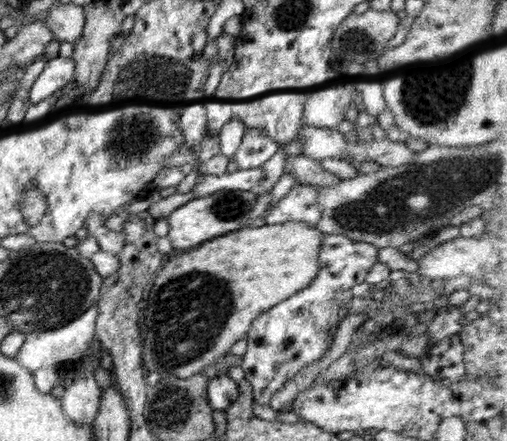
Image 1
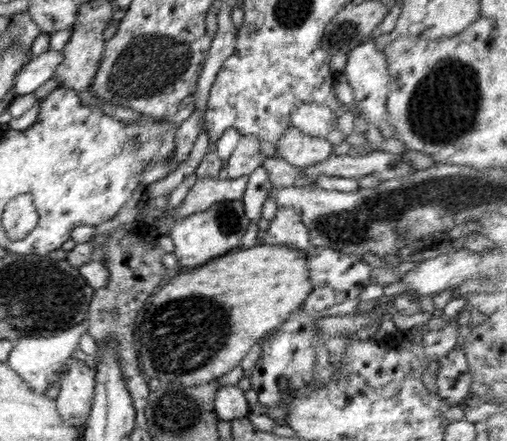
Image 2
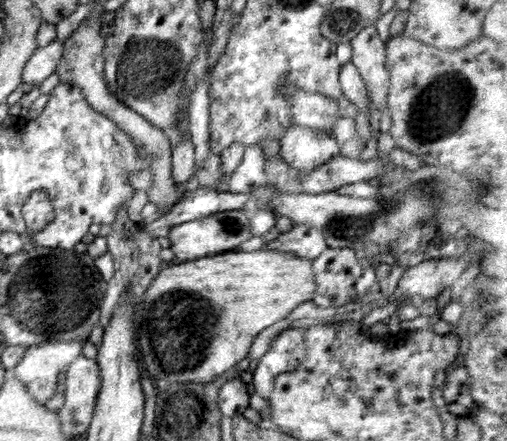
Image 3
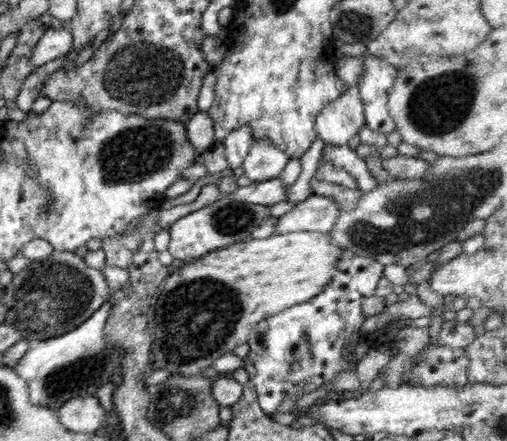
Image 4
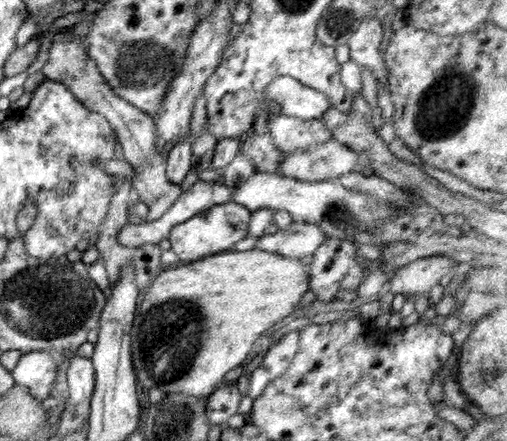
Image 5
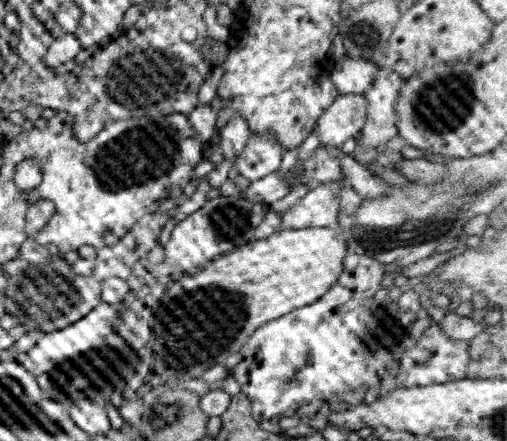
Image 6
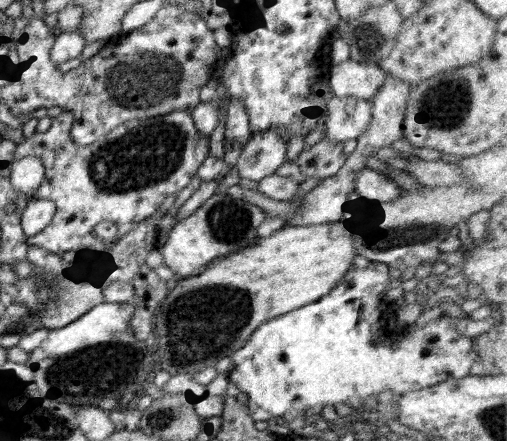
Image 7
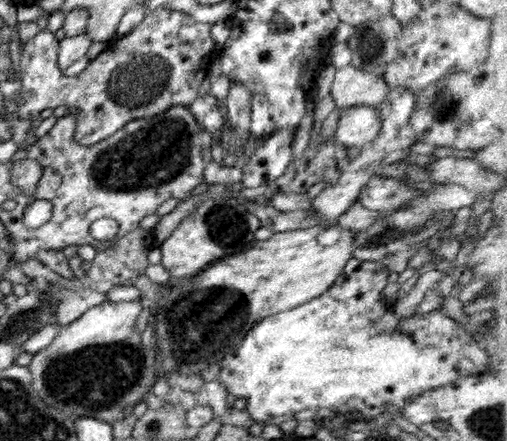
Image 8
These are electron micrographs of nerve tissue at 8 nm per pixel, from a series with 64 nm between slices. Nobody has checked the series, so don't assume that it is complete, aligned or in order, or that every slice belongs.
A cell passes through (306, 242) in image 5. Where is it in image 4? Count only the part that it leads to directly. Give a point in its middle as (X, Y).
(317, 214)

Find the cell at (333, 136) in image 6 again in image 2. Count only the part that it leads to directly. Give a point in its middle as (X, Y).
(313, 120)

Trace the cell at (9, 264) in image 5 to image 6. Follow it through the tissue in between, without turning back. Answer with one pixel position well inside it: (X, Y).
(49, 296)

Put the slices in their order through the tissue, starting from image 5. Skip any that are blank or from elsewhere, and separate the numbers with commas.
5, 3, 2, 1, 4, 6, 7, 8

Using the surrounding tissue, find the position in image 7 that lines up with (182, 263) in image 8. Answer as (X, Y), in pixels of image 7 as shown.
(185, 264)

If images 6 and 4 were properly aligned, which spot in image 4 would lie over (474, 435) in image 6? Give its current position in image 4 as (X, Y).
(475, 437)

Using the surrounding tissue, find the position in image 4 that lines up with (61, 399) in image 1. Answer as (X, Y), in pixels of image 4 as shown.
(54, 411)

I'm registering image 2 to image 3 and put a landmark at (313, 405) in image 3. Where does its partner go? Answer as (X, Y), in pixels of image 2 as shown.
(320, 408)

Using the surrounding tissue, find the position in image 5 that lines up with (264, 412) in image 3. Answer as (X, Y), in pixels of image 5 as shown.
(257, 419)

